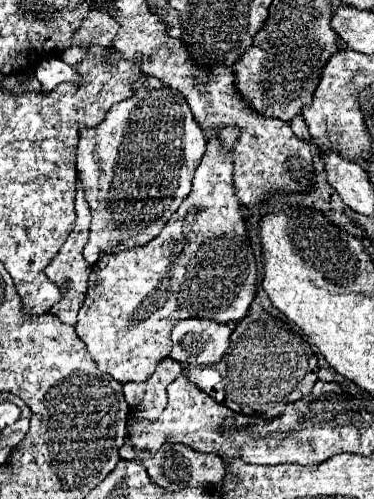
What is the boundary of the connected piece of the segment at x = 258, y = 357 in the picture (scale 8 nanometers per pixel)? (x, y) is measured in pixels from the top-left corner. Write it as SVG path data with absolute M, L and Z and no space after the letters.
M264 311L252 313L236 325L222 363L216 363L216 367L188 367L186 377L234 413L274 419L284 413L286 403L312 393L318 381L318 361L310 343L298 331Z

